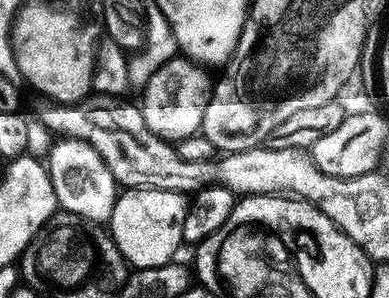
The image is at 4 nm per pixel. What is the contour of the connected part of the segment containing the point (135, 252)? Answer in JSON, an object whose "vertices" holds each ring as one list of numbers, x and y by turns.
{"vertices":[[128,188,117,197,110,227,111,241,116,251,124,258,129,267,137,270,165,266,170,256,182,246,182,224,188,215,189,199,178,192,169,190,137,190]]}

